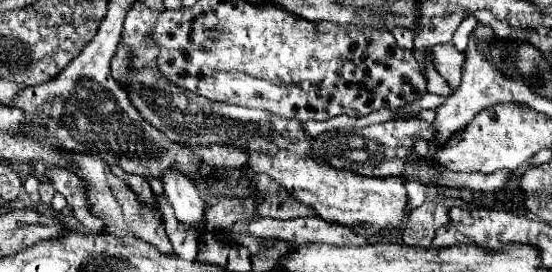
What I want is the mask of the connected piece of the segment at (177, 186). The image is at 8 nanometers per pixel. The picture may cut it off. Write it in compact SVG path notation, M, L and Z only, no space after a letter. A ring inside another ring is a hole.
M175 167L165 169L161 173L163 181L163 193L169 199L169 203L175 209L175 215L181 223L199 223L201 217L205 215L205 209L201 209L201 199L199 191L195 185Z

